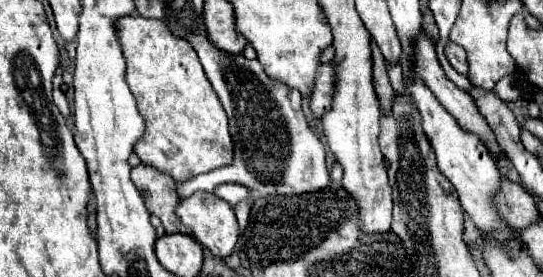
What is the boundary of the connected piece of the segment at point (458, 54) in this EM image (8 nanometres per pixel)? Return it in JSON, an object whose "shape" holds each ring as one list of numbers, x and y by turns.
{"shape":[[448,40,444,54,446,54,448,62,452,64,452,68,454,68,456,72,460,72,460,74,466,76,466,72,468,72,468,62,466,62,464,48,462,48,462,46,456,46,452,40]]}

